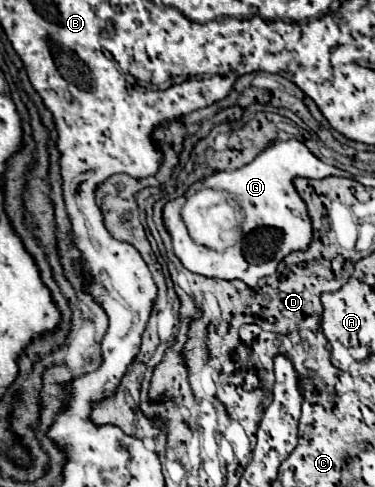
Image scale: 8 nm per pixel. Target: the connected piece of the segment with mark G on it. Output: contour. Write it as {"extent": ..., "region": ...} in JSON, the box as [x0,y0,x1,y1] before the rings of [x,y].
{"extent":[163,139,351,289],"region":[[[297,139],[269,143],[269,147],[265,147],[249,165],[237,169],[237,173],[217,171],[211,177],[193,183],[197,185],[195,189],[199,187],[215,187],[215,189],[201,189],[189,195],[185,205],[181,207],[181,217],[179,213],[167,213],[165,203],[163,223],[173,239],[173,253],[191,273],[225,281],[239,279],[253,289],[257,287],[257,281],[261,277],[273,275],[273,271],[277,269],[277,265],[285,255],[289,255],[291,251],[307,249],[311,241],[311,221],[307,215],[307,207],[297,195],[293,179],[295,177],[325,179],[329,175],[337,177],[345,175],[351,178],[351,175],[343,173],[341,169],[319,161]]]}

